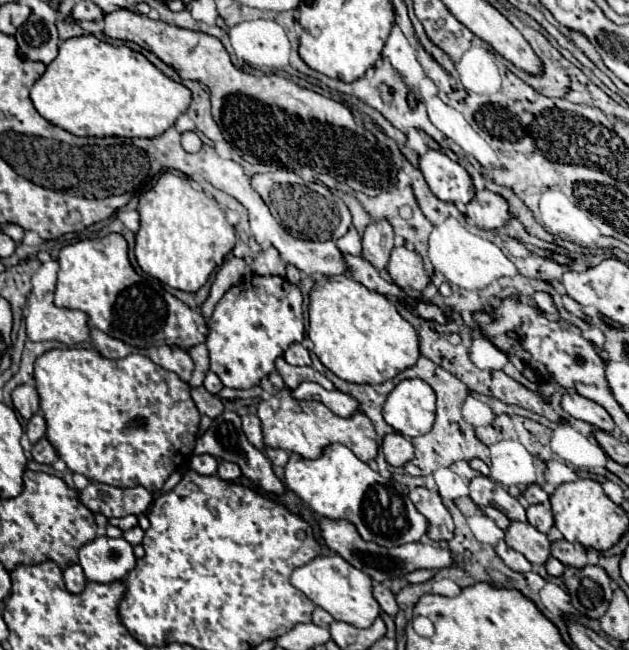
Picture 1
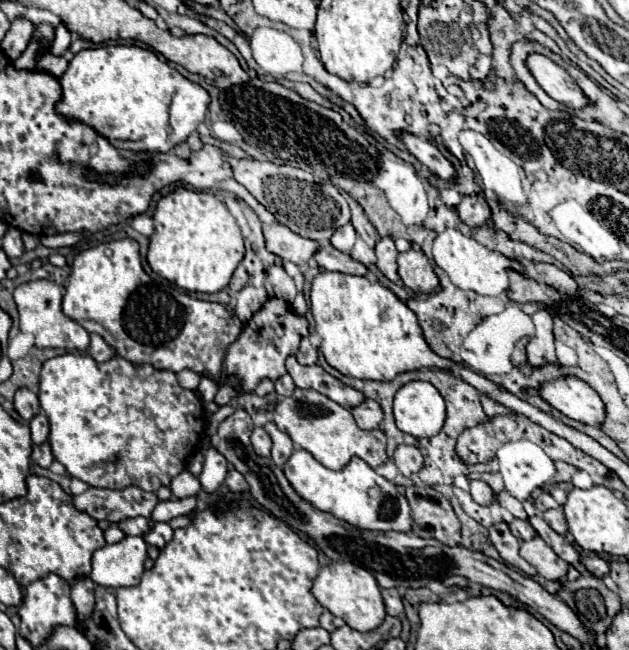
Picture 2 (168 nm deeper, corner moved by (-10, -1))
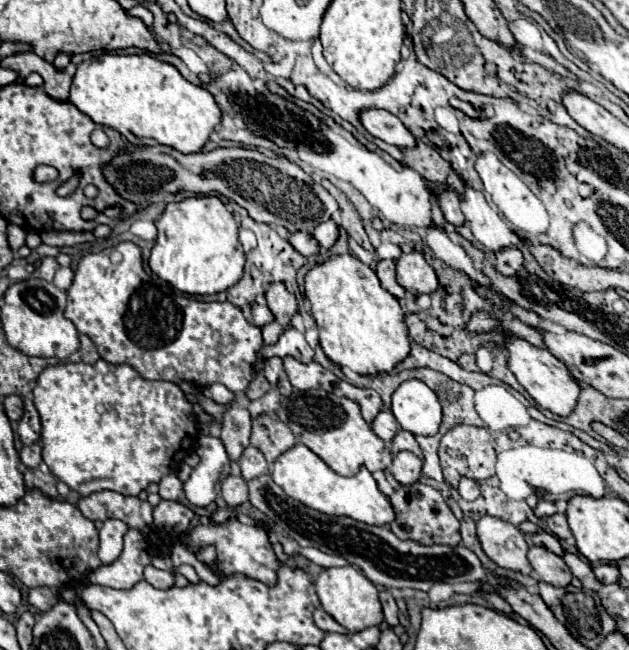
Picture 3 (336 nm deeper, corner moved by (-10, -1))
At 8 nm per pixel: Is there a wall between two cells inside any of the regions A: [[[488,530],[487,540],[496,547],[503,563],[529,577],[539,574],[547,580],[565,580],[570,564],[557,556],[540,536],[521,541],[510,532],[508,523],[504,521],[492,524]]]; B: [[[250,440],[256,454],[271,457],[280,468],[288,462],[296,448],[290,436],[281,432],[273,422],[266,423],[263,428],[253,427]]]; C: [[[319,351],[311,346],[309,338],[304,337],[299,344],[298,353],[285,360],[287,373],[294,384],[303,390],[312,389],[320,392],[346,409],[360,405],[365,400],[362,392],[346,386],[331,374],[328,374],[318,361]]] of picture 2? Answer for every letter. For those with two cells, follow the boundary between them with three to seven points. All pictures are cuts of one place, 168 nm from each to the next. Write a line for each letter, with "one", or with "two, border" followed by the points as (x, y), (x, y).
A: two, border (521, 541), (518, 552), (537, 573)
B: two, border (263, 427), (272, 443), (270, 448), (271, 456)
C: two, border (295, 355), (294, 357), (302, 364), (317, 363)

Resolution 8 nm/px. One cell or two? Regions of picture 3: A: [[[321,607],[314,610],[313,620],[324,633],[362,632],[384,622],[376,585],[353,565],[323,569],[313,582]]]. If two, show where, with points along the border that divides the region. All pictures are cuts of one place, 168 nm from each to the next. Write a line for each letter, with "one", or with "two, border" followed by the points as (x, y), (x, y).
A: two, border (321, 607), (335, 619), (348, 631)

